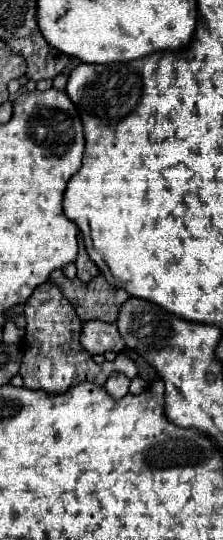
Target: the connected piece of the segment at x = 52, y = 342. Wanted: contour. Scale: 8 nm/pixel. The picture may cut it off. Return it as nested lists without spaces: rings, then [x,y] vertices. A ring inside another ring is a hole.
[[[43,283],[39,289],[33,291],[29,301],[25,301],[25,341],[23,341],[23,359],[19,375],[23,377],[23,385],[29,389],[43,389],[49,395],[65,393],[77,383],[91,381],[95,385],[105,385],[107,377],[115,371],[125,373],[129,379],[135,377],[137,367],[125,355],[117,357],[115,361],[105,361],[97,365],[87,351],[79,345],[79,331],[81,321],[73,309],[73,305],[63,297],[63,293],[53,283]]]

